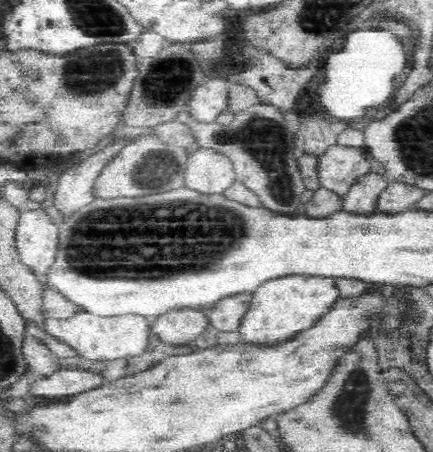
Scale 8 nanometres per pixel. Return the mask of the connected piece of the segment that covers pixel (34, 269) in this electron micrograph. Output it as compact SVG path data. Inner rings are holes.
M43 209L26 211L21 215L16 229L16 245L22 265L27 267L39 280L46 279L52 266L58 259L58 245L60 244L59 224L50 219Z

